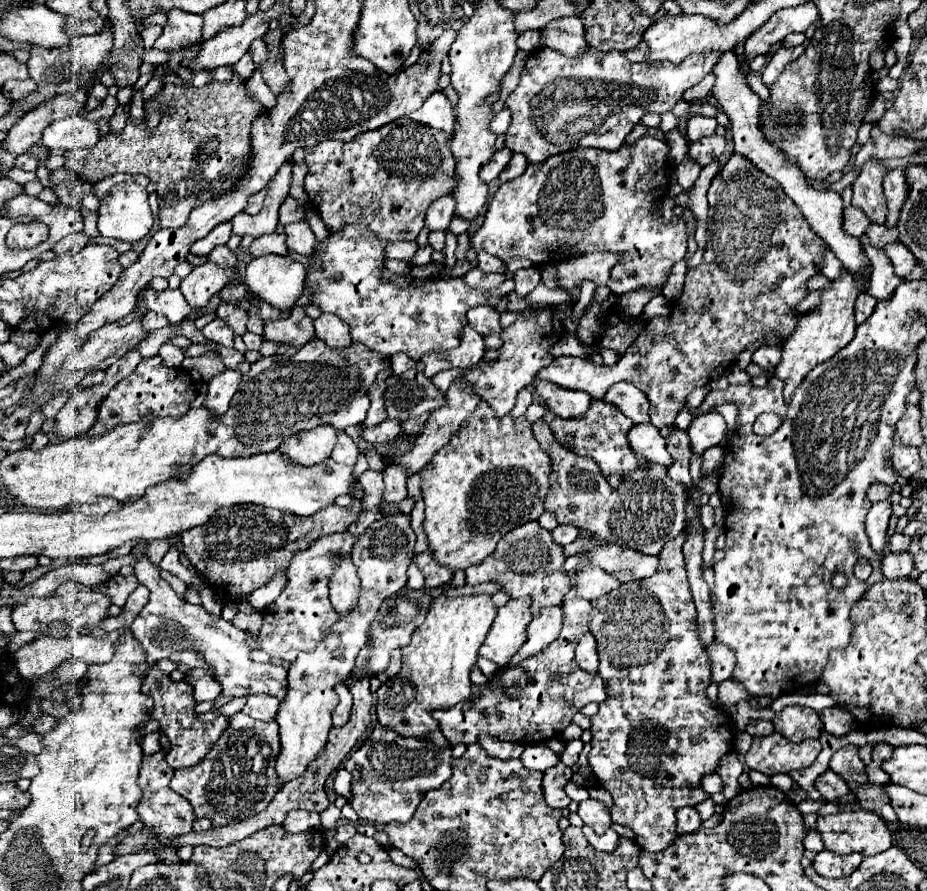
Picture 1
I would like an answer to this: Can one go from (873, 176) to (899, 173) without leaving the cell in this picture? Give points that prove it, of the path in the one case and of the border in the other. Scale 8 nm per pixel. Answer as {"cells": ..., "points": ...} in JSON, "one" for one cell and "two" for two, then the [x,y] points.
{"cells":"two","points":[[884,224],[886,220],[887,211],[886,198],[884,195],[883,188],[883,180],[890,171]]}

